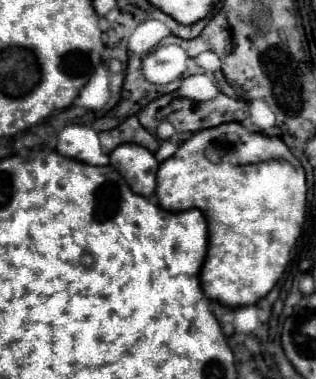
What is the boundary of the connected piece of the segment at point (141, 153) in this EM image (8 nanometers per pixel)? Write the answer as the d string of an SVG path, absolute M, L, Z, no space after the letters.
M121 144L111 154L111 166L121 172L135 194L145 198L155 192L155 174L159 168L157 158L139 144Z

